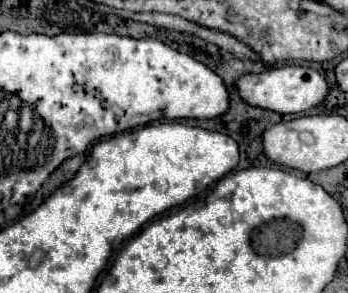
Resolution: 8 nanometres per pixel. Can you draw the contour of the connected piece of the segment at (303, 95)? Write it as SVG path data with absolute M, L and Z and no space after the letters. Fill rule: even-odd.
M300 65L278 67L278 69L270 69L270 71L262 71L262 73L246 73L246 75L238 77L234 85L236 85L240 99L246 105L270 109L276 113L302 113L302 111L322 103L322 99L328 93L328 85L326 85L324 77L318 71L314 71L310 67L300 67Z

